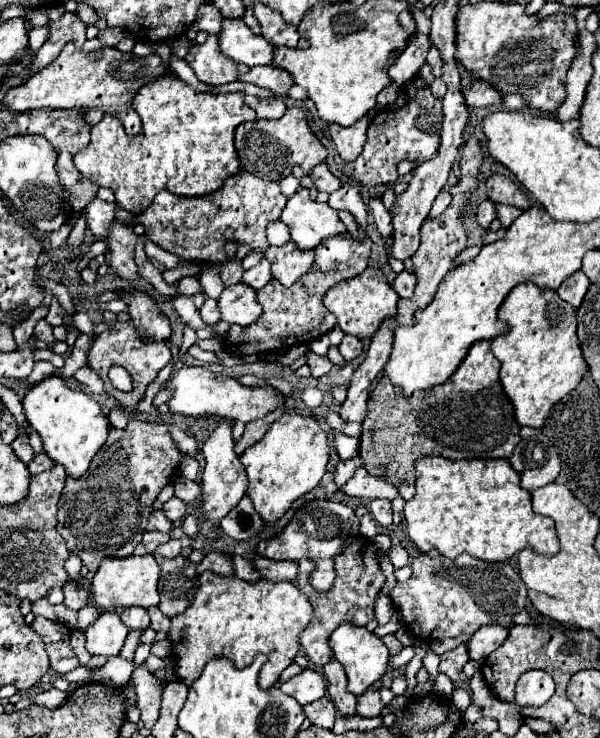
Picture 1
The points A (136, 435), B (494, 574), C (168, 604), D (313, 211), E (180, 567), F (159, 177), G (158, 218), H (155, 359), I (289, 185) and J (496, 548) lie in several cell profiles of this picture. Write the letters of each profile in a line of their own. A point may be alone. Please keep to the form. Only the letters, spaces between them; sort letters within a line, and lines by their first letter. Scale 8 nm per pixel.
A
B
C E
D
F
G
H
I
J

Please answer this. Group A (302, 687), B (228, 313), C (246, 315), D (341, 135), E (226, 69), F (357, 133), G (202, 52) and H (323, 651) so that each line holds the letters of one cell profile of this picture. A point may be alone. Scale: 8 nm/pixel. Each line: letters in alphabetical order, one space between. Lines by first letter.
A
B C
D F
E G
H

